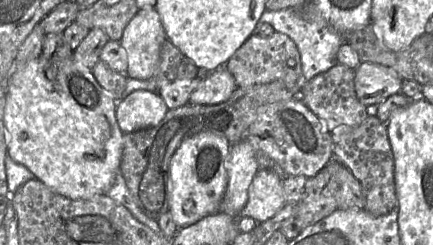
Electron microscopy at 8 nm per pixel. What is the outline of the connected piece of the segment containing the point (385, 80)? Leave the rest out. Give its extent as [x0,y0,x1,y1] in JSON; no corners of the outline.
[354,62,403,106]

